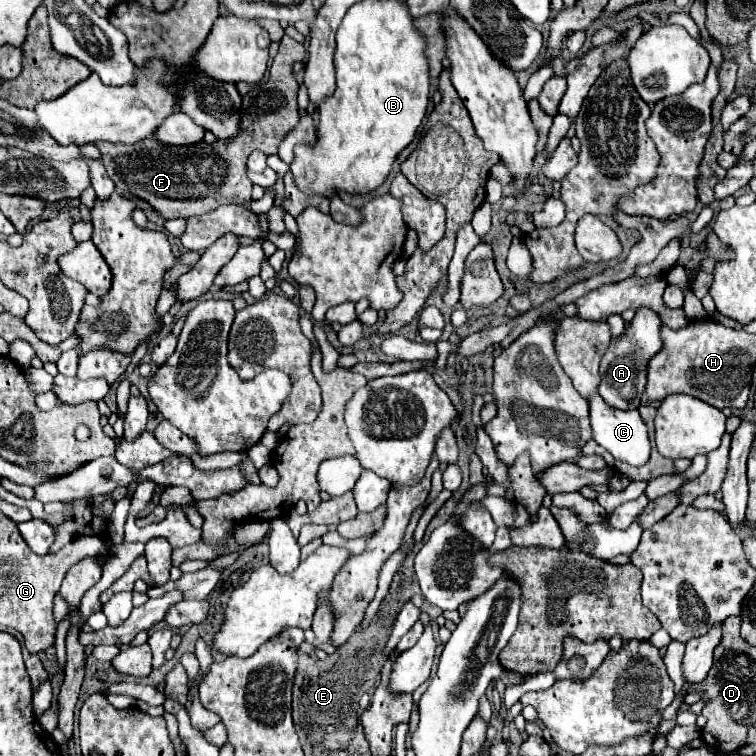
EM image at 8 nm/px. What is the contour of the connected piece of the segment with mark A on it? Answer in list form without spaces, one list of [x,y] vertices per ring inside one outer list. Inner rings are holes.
[[[648,307],[636,309],[634,319],[628,323],[624,333],[620,337],[612,339],[612,343],[600,363],[600,385],[598,385],[598,393],[602,395],[602,399],[608,405],[612,405],[616,409],[638,409],[644,387],[646,387],[648,359],[652,359],[652,355],[656,355],[656,351],[660,351],[660,347],[662,347],[662,339],[660,339],[662,325],[664,325],[664,321],[656,311],[652,311]]]

